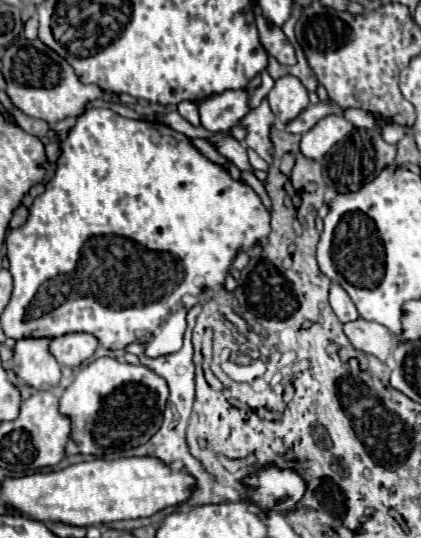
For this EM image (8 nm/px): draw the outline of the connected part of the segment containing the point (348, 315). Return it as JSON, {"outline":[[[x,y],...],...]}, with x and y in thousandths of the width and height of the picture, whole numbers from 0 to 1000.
{"outline":[[[789,526],[789,533],[784,533],[784,567],[789,567],[798,589],[812,600],[827,600],[827,597],[846,597],[850,593],[850,578],[846,578],[841,563],[831,559],[827,545],[803,526]]]}

